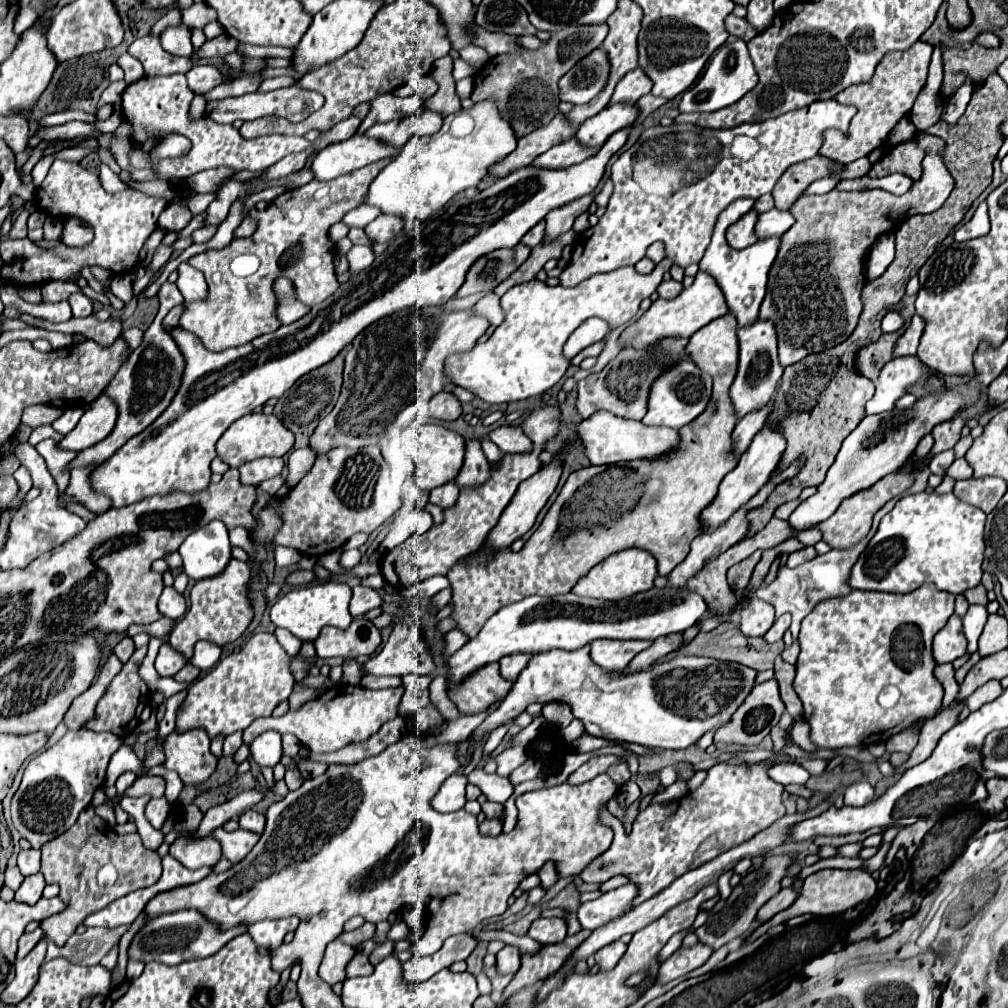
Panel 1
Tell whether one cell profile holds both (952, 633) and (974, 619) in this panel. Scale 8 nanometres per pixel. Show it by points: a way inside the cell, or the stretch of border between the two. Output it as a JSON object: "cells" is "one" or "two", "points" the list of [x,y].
{"cells":"two","points":[[962,617],[963,632],[968,642],[966,652]]}

